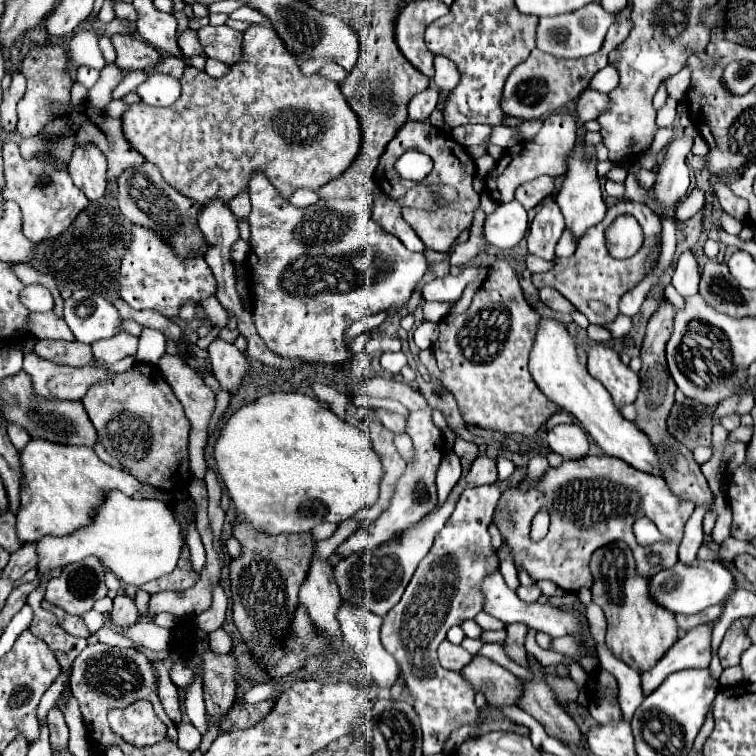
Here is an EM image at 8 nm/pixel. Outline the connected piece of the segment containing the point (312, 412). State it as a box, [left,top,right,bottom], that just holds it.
[213,392,383,534]

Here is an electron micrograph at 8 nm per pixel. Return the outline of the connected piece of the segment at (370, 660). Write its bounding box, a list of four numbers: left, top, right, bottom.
[339,604,399,690]

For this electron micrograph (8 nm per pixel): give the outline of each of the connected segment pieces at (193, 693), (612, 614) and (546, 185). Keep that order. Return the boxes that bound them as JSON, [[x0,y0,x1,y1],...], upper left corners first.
[[185,676,211,734],[589,542,679,670],[515,176,555,210]]

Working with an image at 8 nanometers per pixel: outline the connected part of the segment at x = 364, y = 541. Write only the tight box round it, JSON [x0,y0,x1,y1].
[335,408,444,558]

